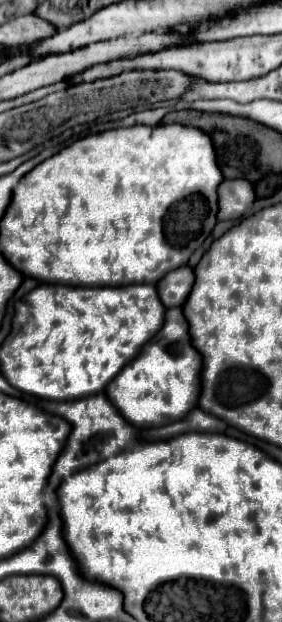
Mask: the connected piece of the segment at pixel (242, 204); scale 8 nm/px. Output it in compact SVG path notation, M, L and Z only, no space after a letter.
M225 180L221 184L219 220L239 220L255 202L255 188L249 180Z

